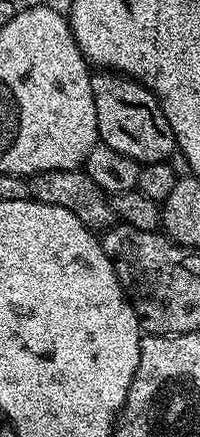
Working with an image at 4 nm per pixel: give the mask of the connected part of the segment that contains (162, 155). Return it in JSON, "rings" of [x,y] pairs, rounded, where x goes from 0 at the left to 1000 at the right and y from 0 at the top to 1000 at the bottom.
{"rings":[[[535,158],[465,169],[460,211],[470,213],[470,259],[490,268],[495,325],[550,332],[585,350],[630,350],[690,375],[830,373],[890,339],[870,295],[850,295],[850,277],[830,277],[830,259],[810,259],[810,240],[780,229],[780,217],[730,204],[680,181],[645,181],[635,172]]]}

